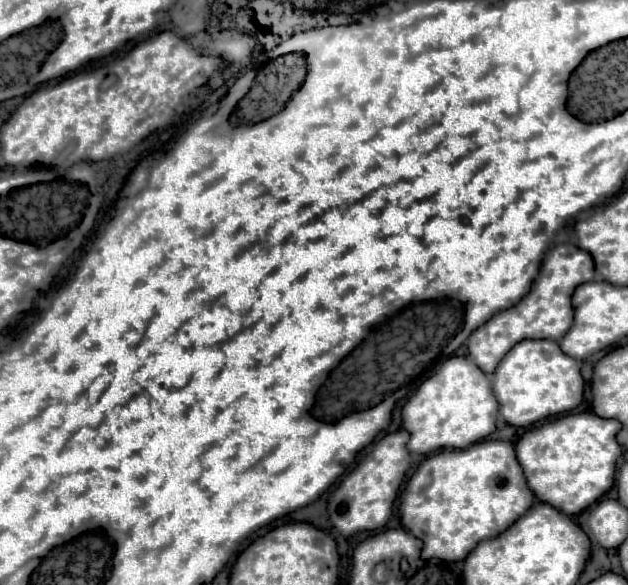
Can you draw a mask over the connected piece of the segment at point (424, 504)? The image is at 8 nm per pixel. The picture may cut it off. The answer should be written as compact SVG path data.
M483 440L463 450L443 450L429 456L409 478L407 488L401 498L401 522L423 540L425 548L421 550L421 558L439 558L439 560L465 560L467 554L487 538L493 538L505 528L509 528L519 516L523 516L533 504L533 492L529 490L523 470L517 462L515 448L511 442L503 440Z

